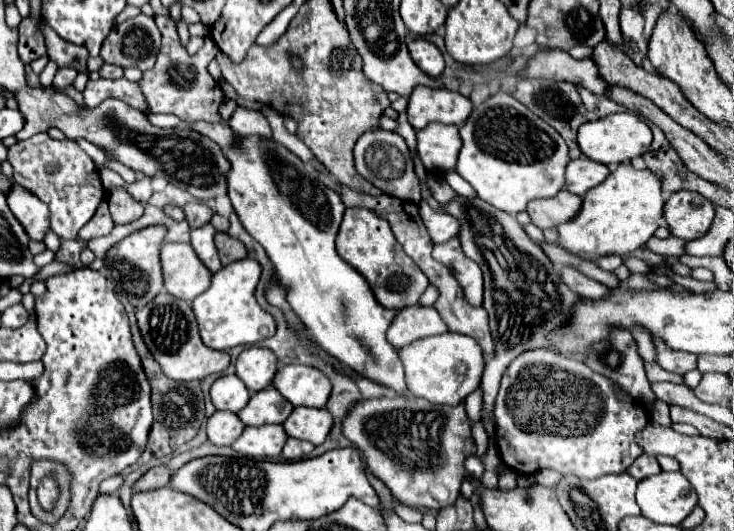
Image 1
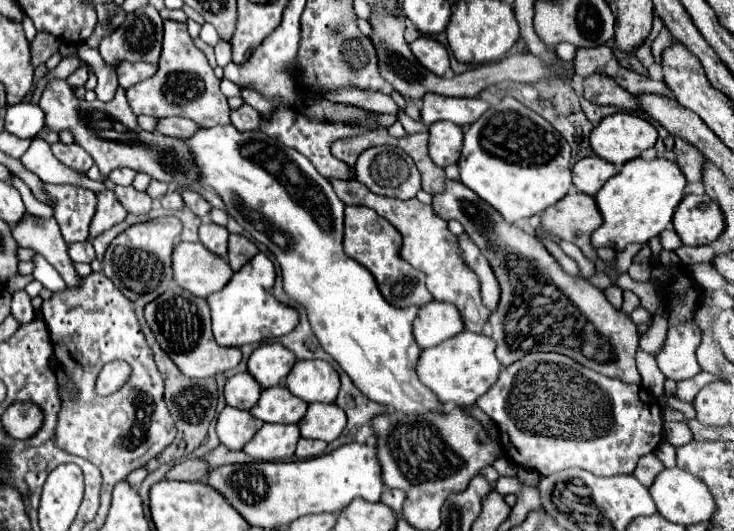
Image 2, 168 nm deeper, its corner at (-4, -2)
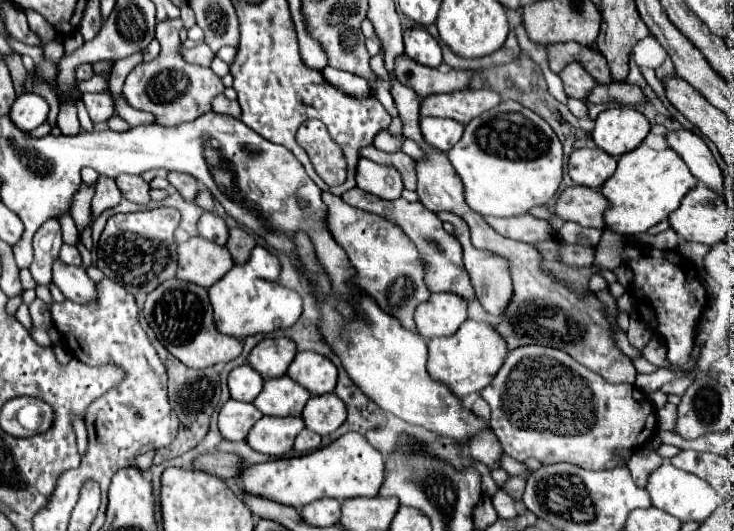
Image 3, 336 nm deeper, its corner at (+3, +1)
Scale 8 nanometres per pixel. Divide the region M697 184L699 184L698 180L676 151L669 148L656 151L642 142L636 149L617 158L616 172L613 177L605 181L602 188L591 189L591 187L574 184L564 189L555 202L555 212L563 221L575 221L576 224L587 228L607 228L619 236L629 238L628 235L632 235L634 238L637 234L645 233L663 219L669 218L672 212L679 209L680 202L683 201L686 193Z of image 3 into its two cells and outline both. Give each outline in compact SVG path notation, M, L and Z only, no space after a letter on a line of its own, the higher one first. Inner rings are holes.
M642 142L636 149L617 158L614 176L602 185L602 194L609 201L609 209L604 213L605 228L626 238L645 233L679 209L683 197L697 184L698 180L676 151L669 148L656 151Z
M574 184L564 189L555 203L556 215L563 221L575 221L587 228L605 228L604 213L609 209L609 201L601 188Z

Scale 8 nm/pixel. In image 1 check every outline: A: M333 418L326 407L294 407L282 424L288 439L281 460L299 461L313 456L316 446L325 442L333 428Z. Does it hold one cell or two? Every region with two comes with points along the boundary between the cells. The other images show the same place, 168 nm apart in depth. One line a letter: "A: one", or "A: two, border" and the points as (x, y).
A: two, border (288, 437), (305, 439), (315, 446)

